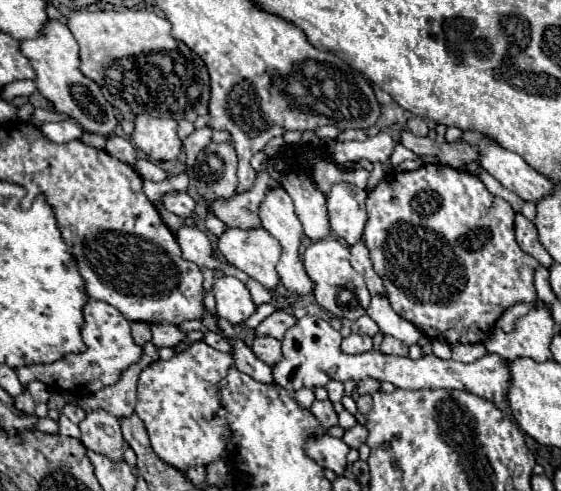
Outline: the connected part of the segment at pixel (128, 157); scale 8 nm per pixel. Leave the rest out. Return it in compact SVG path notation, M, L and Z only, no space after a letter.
M118 135L118 137L108 137L106 151L108 151L112 157L120 159L122 163L126 163L126 165L130 165L130 167L136 165L138 151L134 149L134 145L130 143L128 137L120 137L120 135Z

